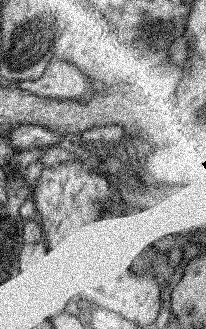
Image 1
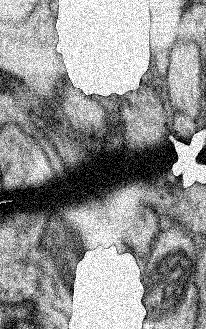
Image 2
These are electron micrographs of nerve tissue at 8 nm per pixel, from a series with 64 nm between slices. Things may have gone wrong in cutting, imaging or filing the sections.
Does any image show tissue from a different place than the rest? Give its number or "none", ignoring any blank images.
none

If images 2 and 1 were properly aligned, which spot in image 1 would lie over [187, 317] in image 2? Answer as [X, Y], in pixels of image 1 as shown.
[14, 16]

